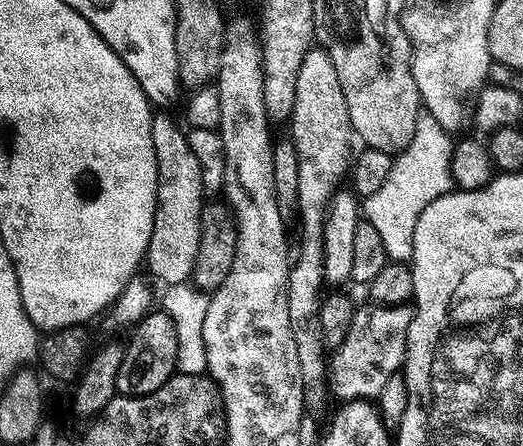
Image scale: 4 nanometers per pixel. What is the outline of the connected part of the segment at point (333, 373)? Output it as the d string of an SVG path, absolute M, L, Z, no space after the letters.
M413 305L375 306L355 309L352 328L340 345L333 347L328 358L328 390L338 400L374 400L388 376L399 373L406 361L406 333L414 319Z

